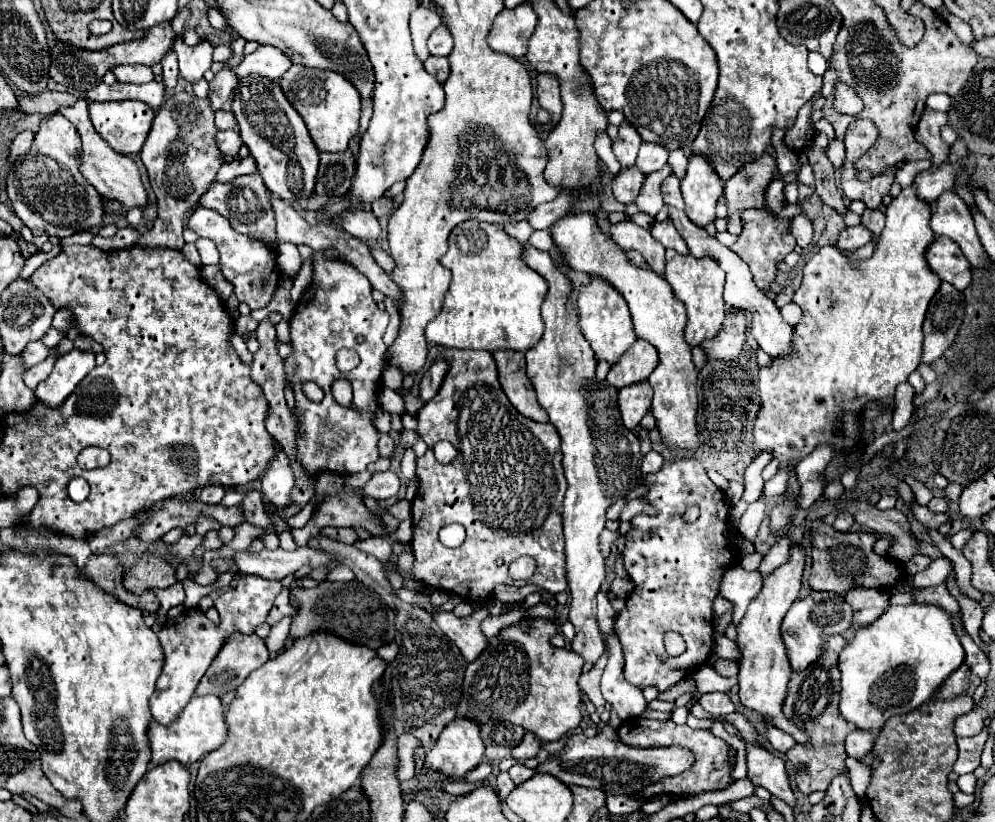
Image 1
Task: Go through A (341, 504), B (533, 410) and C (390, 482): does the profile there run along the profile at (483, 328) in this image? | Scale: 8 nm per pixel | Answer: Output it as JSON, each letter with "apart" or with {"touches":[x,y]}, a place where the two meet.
{"A":"apart","B":{"touches":[509,349]},"C":"apart"}

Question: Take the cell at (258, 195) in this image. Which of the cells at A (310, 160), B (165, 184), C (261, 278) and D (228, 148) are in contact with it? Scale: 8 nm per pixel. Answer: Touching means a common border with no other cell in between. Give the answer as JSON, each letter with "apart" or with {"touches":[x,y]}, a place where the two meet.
{"A":{"touches":[264,183]},"B":{"touches":[205,190]},"C":{"touches":[234,227]},"D":"apart"}

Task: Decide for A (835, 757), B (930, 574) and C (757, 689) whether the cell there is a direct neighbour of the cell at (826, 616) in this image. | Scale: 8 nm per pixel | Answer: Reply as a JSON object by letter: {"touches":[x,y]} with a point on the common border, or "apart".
{"A":{"touches":[819,656]},"B":"apart","C":{"touches":[782,637]}}

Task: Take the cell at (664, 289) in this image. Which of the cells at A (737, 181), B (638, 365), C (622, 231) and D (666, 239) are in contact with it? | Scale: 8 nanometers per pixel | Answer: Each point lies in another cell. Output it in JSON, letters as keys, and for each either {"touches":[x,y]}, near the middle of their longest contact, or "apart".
{"A":"apart","B":{"touches":[654,350]},"C":{"touches":[617,244]},"D":"apart"}

